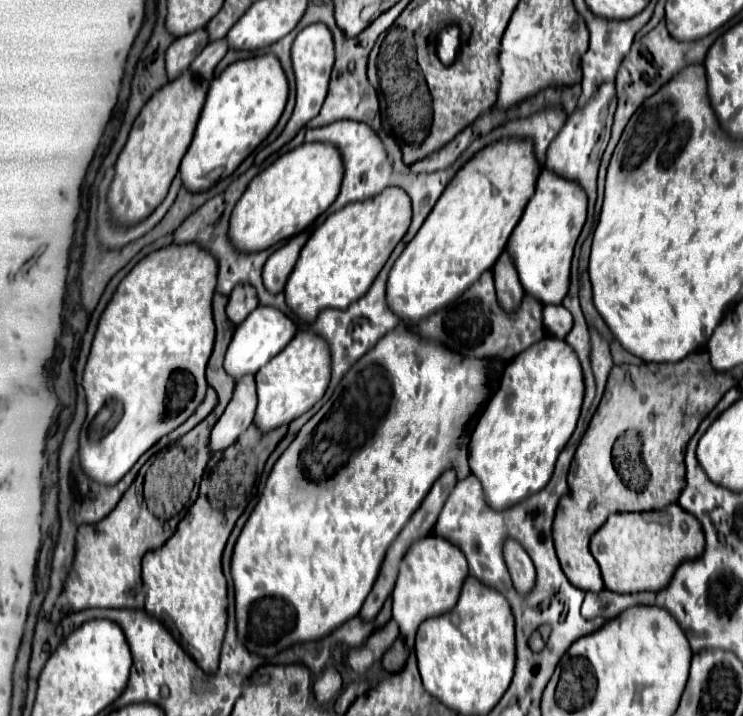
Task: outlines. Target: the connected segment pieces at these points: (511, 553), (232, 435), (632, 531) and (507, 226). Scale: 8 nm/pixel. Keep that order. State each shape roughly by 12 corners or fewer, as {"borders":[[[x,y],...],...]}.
{"borders":[[[506,540],[504,560],[514,588],[528,596],[536,570],[516,540]],[[254,376],[234,396],[210,434],[210,454],[226,450],[256,410]],[[678,504],[612,514],[590,552],[608,590],[658,592],[702,556]],[[480,150],[394,262],[388,308],[420,322],[504,252],[540,166]]]}

